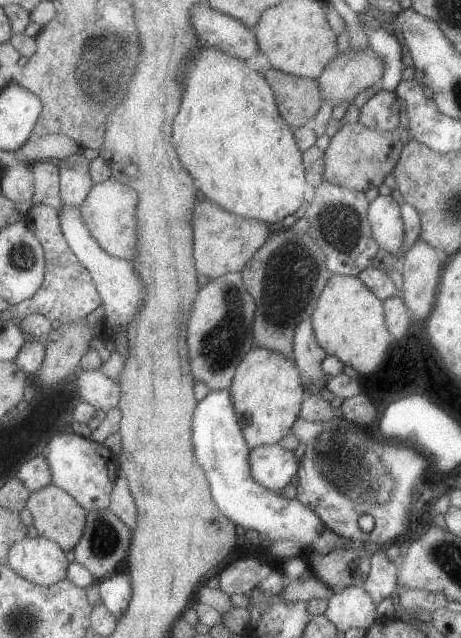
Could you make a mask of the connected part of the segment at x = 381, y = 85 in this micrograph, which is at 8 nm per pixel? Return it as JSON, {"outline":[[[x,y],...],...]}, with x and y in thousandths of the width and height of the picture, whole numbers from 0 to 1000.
{"outline":[[[785,34],[783,45],[794,55],[803,77],[811,78],[837,97],[833,118],[813,138],[822,144],[859,144],[870,124],[874,124],[870,114],[874,114],[874,108],[881,108],[872,96],[874,83],[870,83],[863,56],[842,52],[831,42],[805,45]]]}

